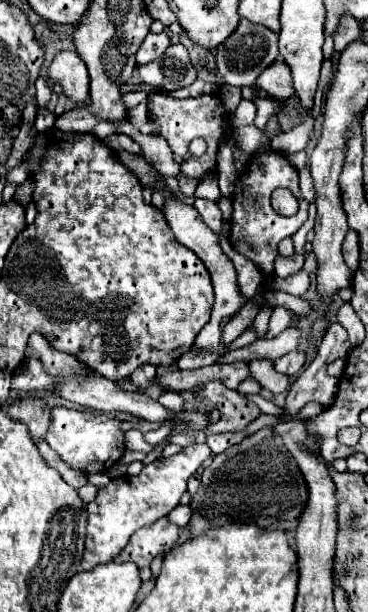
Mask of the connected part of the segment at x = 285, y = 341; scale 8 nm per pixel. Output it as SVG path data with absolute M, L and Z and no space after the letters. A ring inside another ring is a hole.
M290 326L284 332L280 332L276 338L272 338L272 340L260 338L246 348L238 348L238 350L228 352L228 356L222 356L218 362L238 362L238 360L250 362L252 358L276 360L276 358L284 356L286 352L296 350L298 338L300 338L300 330L294 330L294 326Z

